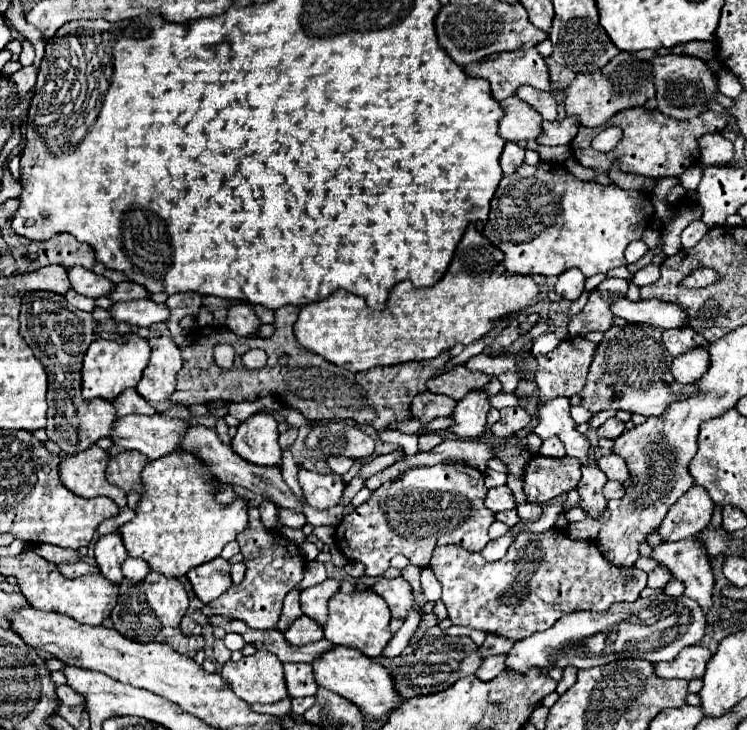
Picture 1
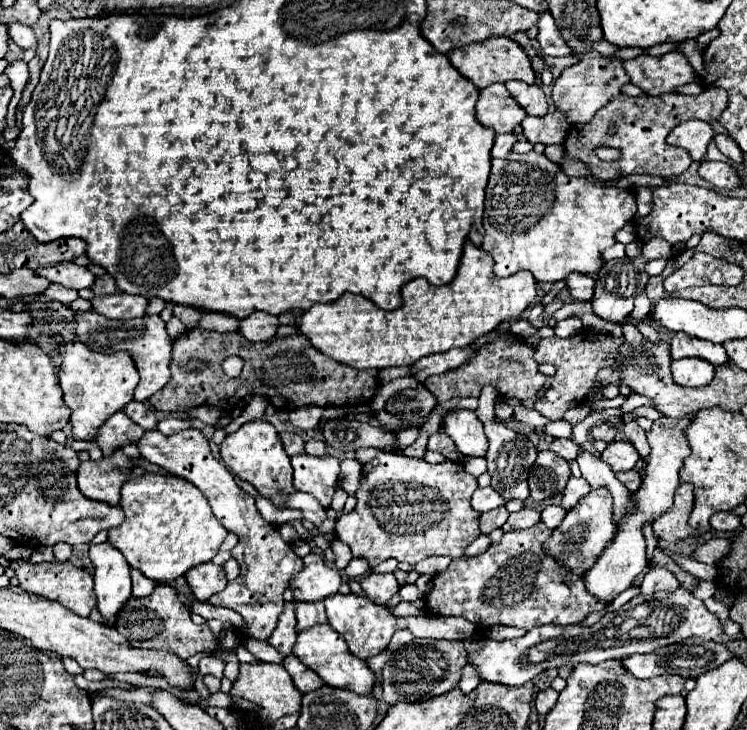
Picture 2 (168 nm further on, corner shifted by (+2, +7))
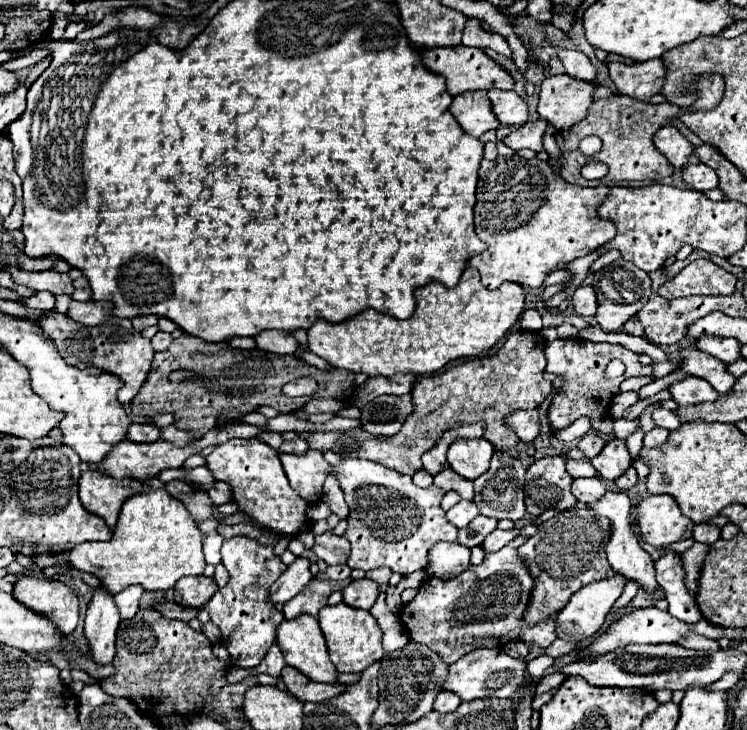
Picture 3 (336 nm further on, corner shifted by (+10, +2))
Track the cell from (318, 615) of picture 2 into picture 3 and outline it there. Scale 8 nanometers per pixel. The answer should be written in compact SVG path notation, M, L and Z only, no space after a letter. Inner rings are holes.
M312 580L312 586L308 586L308 590L302 590L296 598L288 600L282 608L284 618L292 620L298 618L302 614L310 614L310 616L318 616L318 610L328 602L328 596L332 594L330 584L322 582L322 580Z

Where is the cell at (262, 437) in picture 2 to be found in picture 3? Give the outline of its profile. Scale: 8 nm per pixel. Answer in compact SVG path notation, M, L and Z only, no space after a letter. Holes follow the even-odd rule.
M230 438L228 442L216 446L216 450L206 458L206 466L212 470L216 480L232 484L234 502L238 502L240 510L250 514L260 526L284 536L294 536L302 526L308 526L308 504L290 488L278 452L262 440Z

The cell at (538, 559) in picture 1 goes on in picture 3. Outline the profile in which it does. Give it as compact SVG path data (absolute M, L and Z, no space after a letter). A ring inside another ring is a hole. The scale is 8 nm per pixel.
M518 536L498 552L488 552L478 566L470 566L456 578L428 578L416 598L404 604L400 612L410 640L438 650L448 664L472 650L500 648L510 640L536 642L540 648L548 648L556 640L556 616L548 616L538 624L524 622L524 610L534 588L534 578L518 554L518 548L526 540L528 536Z

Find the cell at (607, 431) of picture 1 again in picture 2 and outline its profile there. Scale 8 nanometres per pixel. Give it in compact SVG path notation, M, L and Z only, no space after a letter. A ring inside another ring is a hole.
M600 423L600 425L592 427L592 437L594 439L602 439L606 443L612 443L614 437L616 437L616 429L610 423Z

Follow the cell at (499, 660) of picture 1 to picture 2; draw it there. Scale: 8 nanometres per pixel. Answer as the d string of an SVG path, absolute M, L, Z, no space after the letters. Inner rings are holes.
M466 665L466 667L462 669L462 679L460 679L460 683L458 683L460 691L462 691L464 695L468 695L468 693L472 693L472 691L478 687L478 683L480 683L480 677L478 677L476 669L474 669L472 665Z

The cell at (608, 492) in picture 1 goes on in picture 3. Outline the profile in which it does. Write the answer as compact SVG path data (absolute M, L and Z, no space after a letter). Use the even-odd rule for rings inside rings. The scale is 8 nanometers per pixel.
M630 466L620 478L616 478L616 486L618 486L618 490L622 490L622 492L630 490L636 482L638 482L638 474L636 474L634 466Z

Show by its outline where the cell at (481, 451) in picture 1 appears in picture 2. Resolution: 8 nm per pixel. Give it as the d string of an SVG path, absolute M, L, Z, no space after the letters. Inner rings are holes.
M342 459L340 467L342 467L342 471L340 471L338 485L348 495L354 495L358 485L360 485L360 461L356 461L356 459Z

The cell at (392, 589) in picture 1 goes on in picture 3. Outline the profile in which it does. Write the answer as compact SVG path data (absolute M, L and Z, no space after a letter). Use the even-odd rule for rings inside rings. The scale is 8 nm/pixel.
M368 578L352 580L346 588L342 588L344 602L348 606L362 608L362 610L370 610L374 606L378 594L380 594L380 586L374 580L368 580Z

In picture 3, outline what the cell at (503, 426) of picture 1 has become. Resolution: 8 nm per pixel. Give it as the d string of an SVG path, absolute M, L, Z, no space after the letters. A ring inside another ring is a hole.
M566 338L566 340L554 340L544 344L544 356L546 356L546 372L554 372L562 376L562 386L558 394L552 398L552 404L548 406L546 418L550 428L566 428L576 418L588 416L592 418L592 430L598 434L610 434L612 432L612 418L608 414L612 396L618 394L618 386L622 380L630 376L650 376L652 366L644 366L638 360L638 354L630 352L628 348L620 344L596 344L582 338ZM612 358L620 358L626 364L624 378L608 380L604 376L604 368Z

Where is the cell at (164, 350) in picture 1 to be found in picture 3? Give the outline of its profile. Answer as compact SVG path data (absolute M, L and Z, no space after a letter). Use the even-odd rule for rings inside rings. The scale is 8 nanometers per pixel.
M52 314L40 320L40 328L54 340L58 352L68 364L74 364L76 368L88 368L90 364L112 372L122 378L124 386L118 392L118 400L122 404L132 402L132 398L140 392L142 384L146 382L150 370L152 370L152 358L154 358L154 348L148 338L144 338L140 332L128 332L122 336L98 336L98 326L90 328L84 326L66 314Z

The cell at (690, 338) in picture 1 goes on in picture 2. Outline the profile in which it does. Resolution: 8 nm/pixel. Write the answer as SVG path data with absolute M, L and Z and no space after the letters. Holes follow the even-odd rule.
M676 333L672 343L670 343L670 353L672 359L684 359L684 357L698 357L710 361L714 367L726 365L728 355L724 353L722 345L714 345L712 341L688 337L686 333Z

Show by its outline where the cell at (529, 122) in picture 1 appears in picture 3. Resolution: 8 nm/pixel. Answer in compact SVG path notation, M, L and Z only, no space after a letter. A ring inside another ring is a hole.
M484 90L454 96L450 112L458 120L458 124L476 138L480 138L488 130L498 130L502 126L500 120L496 120L492 102L488 100L488 92Z

